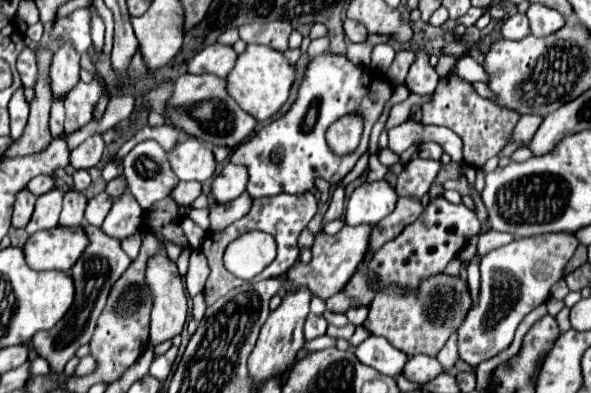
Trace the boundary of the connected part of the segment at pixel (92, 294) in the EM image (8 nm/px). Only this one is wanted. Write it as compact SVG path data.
M84 226L84 230L88 232L88 238L92 240L92 246L88 246L84 250L84 256L80 256L80 260L70 270L70 274L74 278L74 284L76 284L76 300L74 300L72 308L66 312L64 320L60 320L60 324L56 324L56 328L52 328L48 332L38 332L32 338L32 346L36 350L36 354L42 356L44 360L48 360L52 374L62 374L64 364L76 354L76 350L90 342L96 320L106 306L106 298L108 298L108 292L110 292L112 284L130 266L130 258L124 254L118 240L112 240L100 228Z

